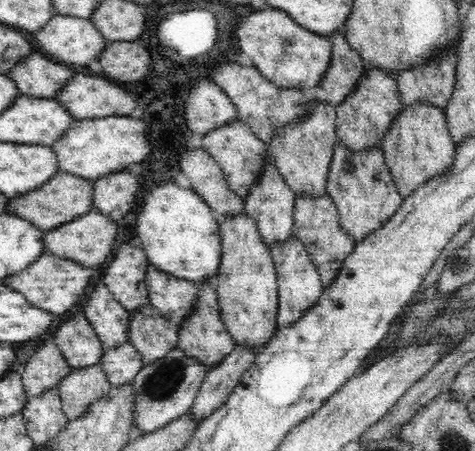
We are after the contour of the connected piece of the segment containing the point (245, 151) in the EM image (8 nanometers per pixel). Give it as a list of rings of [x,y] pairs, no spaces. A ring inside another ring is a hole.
[[[240,119],[231,121],[223,127],[211,129],[203,137],[202,143],[202,148],[215,158],[222,169],[227,185],[239,198],[243,199],[249,195],[250,187],[262,174],[262,167],[266,164],[266,161],[273,160],[268,144],[255,137],[251,129]]]

